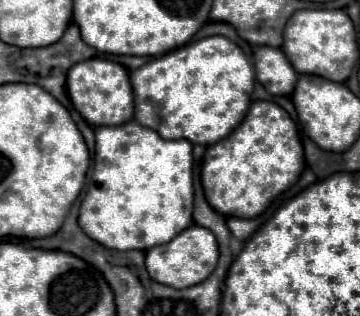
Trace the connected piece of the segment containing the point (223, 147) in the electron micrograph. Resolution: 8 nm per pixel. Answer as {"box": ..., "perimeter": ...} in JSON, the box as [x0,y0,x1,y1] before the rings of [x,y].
{"box":[202,100,304,218],"perimeter":[[[258,100],[244,122],[224,140],[208,146],[202,164],[202,186],[208,204],[224,214],[256,218],[268,204],[290,188],[304,170],[304,148],[290,114],[276,102]]]}

